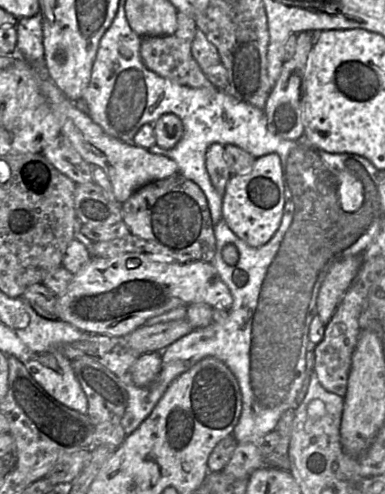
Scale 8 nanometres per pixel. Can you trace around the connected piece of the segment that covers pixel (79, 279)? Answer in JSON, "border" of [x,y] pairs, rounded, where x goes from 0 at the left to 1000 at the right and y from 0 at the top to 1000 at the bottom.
{"border":[[[325,512],[294,522],[236,520],[231,530],[190,557],[171,589],[148,601],[145,623],[153,648],[190,658],[218,674],[325,682],[377,658],[395,642],[506,613],[535,613],[551,623],[587,628],[605,615],[595,583],[545,532],[525,528],[460,532],[423,528],[384,514]]]}

